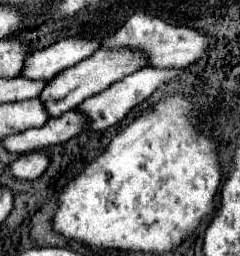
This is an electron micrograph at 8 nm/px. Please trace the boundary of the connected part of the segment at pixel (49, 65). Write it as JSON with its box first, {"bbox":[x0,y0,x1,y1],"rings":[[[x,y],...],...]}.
{"bbox":[21,39,101,81],"rings":[[[63,39],[51,47],[31,53],[25,59],[21,69],[21,77],[35,79],[35,81],[49,81],[53,75],[61,73],[63,69],[79,63],[81,59],[93,55],[101,47],[101,39]]]}

